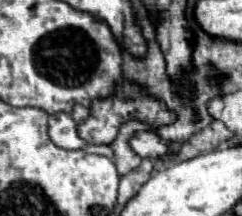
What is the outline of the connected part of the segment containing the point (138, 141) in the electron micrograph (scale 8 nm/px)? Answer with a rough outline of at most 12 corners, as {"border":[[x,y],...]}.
{"border":[[138,131],[130,149],[140,157],[162,157],[168,143],[152,131]]}

